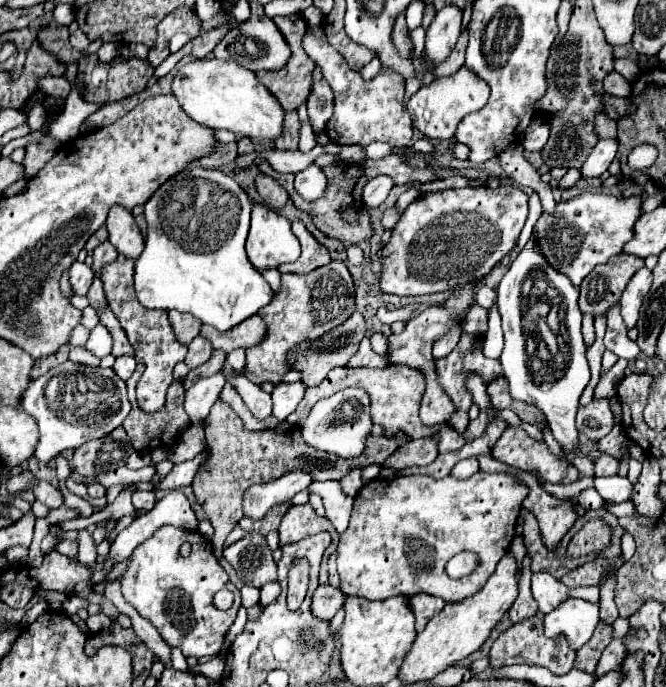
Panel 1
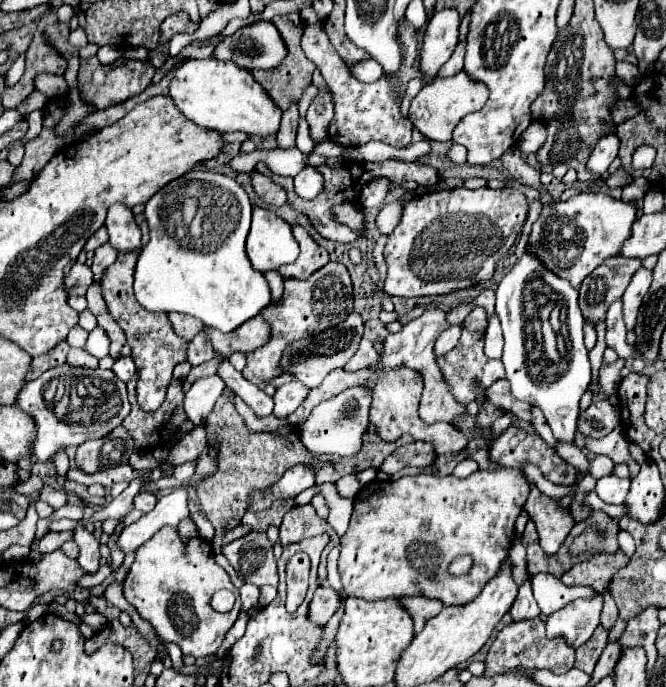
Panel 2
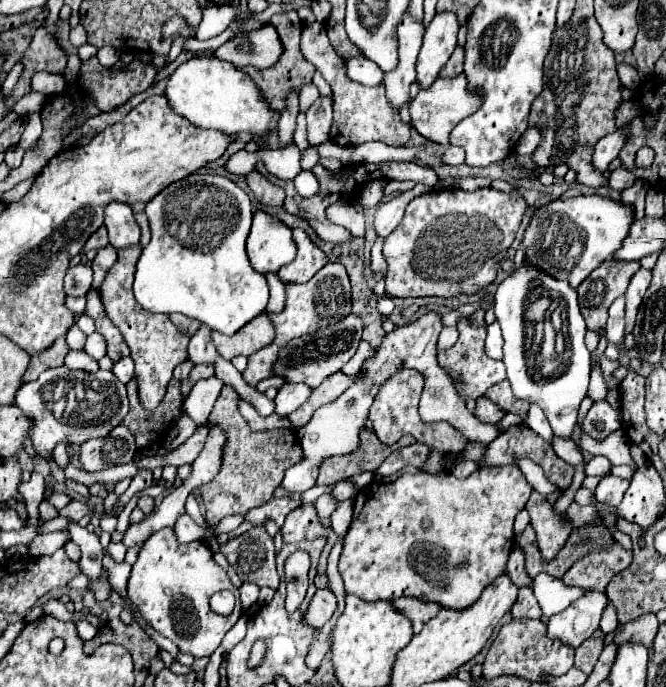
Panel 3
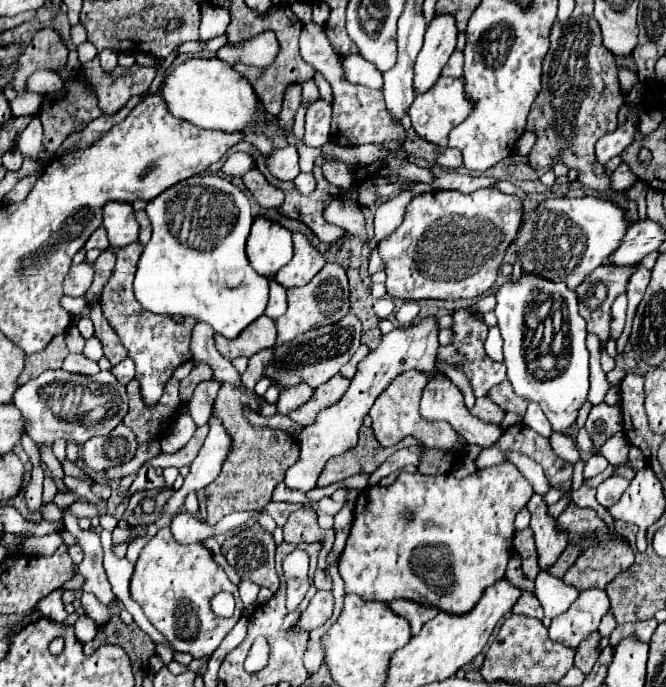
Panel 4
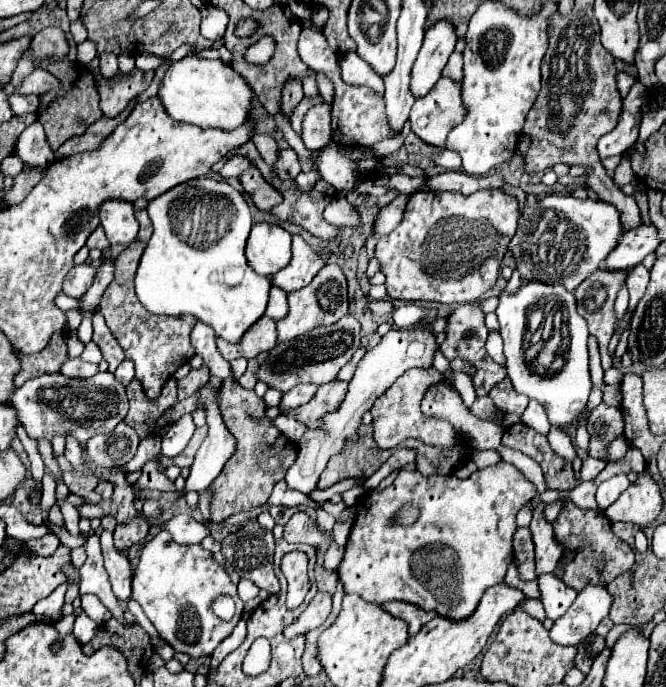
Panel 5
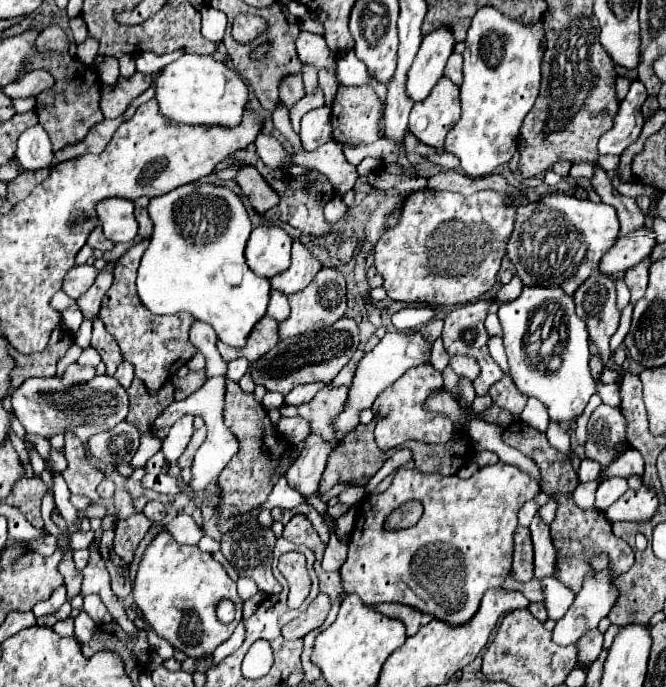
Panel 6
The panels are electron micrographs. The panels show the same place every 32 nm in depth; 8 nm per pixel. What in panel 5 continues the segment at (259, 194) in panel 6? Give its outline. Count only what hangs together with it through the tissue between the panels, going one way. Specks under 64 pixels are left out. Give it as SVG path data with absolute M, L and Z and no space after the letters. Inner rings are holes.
M250 166L250 168L240 176L240 182L242 182L244 190L252 196L254 204L256 204L260 210L272 210L272 208L278 206L280 200L282 200L282 194L280 194L276 188L272 188L254 166Z

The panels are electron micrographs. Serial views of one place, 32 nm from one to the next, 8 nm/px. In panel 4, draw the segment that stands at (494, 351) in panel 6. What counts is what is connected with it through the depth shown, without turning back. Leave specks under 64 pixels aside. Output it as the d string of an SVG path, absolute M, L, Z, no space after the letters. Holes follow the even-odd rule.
M492 326L490 332L488 332L488 338L486 338L486 354L492 358L492 360L502 360L502 336L500 336L500 328L498 326Z

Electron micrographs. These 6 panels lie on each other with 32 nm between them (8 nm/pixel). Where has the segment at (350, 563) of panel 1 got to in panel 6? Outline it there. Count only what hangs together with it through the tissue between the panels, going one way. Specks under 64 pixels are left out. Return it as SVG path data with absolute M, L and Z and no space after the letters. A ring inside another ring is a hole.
M498 462L494 466L480 468L468 480L458 476L440 476L440 474L422 474L420 470L400 468L390 484L390 488L382 494L366 494L358 504L356 526L348 540L348 556L340 568L342 584L346 594L358 594L366 604L382 604L382 602L400 602L422 612L430 612L436 618L450 624L468 622L482 600L482 594L488 588L502 586L506 574L512 566L512 536L518 526L516 514L518 510L536 494L540 486L522 470L512 464ZM410 500L418 500L424 506L422 518L410 528L388 530L384 522L388 516Z

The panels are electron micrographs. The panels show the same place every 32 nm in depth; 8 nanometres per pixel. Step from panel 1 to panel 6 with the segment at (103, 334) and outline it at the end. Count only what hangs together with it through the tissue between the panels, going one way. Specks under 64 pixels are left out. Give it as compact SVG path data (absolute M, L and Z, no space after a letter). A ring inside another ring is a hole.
M88 346L82 354L80 354L80 358L78 358L78 364L82 364L82 366L98 366L102 360L100 360L100 352L94 348L94 346Z

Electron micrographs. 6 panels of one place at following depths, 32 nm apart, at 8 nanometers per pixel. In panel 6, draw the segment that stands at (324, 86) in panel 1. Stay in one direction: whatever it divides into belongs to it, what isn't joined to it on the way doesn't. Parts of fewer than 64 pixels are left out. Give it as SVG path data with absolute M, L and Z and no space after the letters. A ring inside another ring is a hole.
M320 106L310 110L302 118L302 130L300 130L300 140L304 150L312 152L326 144L332 138L332 126L330 126L330 108Z

